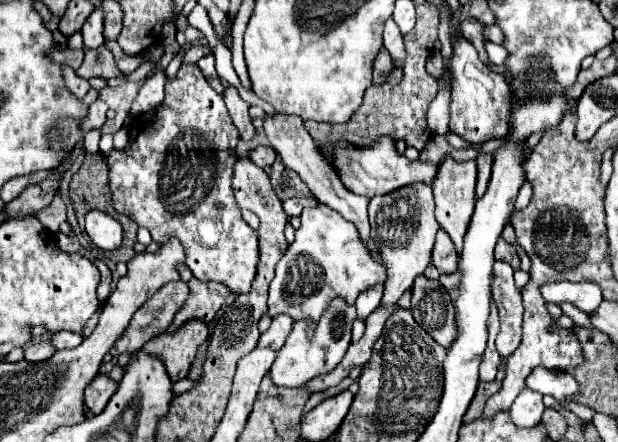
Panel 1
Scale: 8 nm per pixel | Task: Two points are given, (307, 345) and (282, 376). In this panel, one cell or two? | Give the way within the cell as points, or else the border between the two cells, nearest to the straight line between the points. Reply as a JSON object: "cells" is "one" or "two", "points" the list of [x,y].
{"cells":"one","points":[[302,355],[290,374]]}

